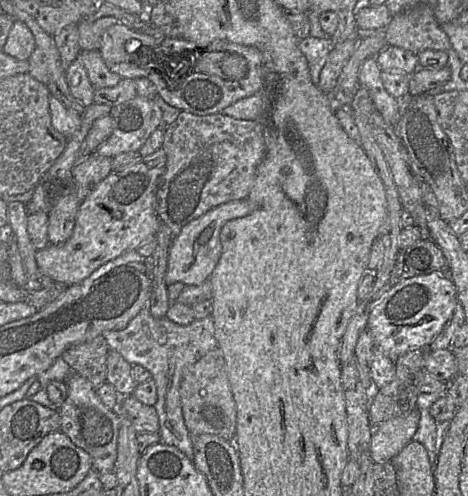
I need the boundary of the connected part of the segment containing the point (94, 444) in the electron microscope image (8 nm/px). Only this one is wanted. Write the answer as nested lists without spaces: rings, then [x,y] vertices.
[[[72,374],[65,381],[67,396],[64,402],[58,407],[60,415],[60,428],[69,439],[79,448],[86,451],[92,459],[92,468],[98,472],[113,472],[117,457],[117,441],[120,428],[118,414],[107,408],[96,393],[96,388],[84,377]]]

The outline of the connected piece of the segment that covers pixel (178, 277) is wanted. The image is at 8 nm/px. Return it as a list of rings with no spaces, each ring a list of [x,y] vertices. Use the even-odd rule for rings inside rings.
[[[237,199],[218,205],[183,226],[169,247],[165,284],[169,286],[180,282],[186,286],[198,286],[208,281],[221,256],[221,228],[228,221],[244,217],[250,211],[251,205],[247,199]]]

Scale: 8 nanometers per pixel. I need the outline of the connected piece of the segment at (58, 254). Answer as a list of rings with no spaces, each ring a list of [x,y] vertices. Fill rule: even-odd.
[[[161,147],[152,154],[138,157],[122,170],[112,170],[81,202],[70,238],[62,244],[48,243],[43,249],[36,251],[35,260],[39,270],[64,287],[78,284],[101,265],[125,252],[136,250],[148,238],[156,235],[160,221],[155,212],[155,192],[158,178],[165,170],[165,163],[166,155]]]

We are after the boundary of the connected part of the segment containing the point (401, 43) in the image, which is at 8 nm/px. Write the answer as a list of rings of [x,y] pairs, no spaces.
[[[423,2],[392,16],[385,28],[387,45],[393,45],[414,54],[421,51],[451,48],[447,34],[435,19],[434,7]]]

